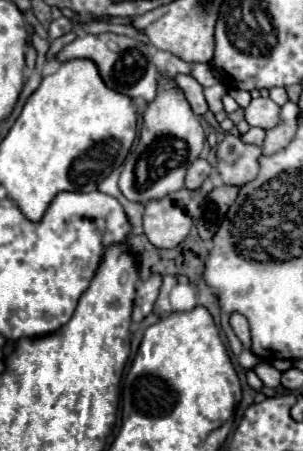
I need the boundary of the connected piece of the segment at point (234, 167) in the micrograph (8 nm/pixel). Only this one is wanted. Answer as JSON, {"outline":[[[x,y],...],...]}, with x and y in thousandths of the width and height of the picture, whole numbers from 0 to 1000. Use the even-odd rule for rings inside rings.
{"outline":[[[749,295],[716,326],[723,388],[743,410],[802,415],[828,406],[855,384],[861,326],[809,322],[789,304]]]}

